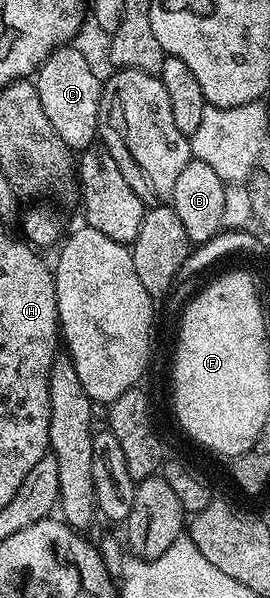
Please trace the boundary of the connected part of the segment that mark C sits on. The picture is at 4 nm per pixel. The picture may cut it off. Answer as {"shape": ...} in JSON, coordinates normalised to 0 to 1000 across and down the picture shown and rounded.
{"shape":[[[248,74],[189,84],[133,119],[133,142],[163,194],[207,214],[207,227],[237,234],[263,253],[300,254],[352,242],[363,224],[363,182],[378,177],[378,144],[333,112],[333,104],[285,84],[285,75]]]}

